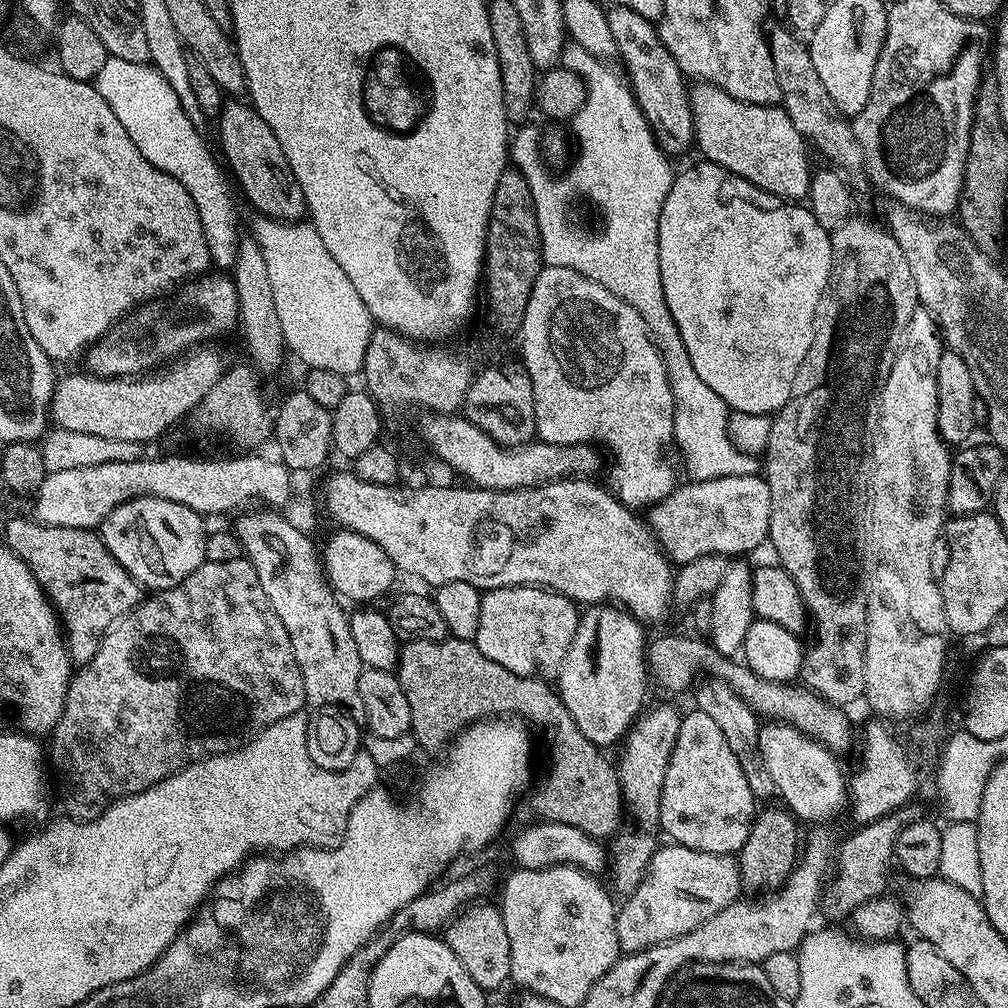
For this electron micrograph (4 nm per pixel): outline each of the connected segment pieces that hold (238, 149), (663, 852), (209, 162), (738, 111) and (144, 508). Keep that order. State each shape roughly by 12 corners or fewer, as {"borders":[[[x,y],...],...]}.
{"borders":[[[232,98],[220,148],[259,213],[292,220],[304,195],[262,114]],[[675,842],[619,905],[621,953],[690,934],[742,892],[731,855]],[[151,63],[94,83],[142,158],[192,199],[211,259],[237,254],[229,177]],[[707,82],[687,97],[695,147],[772,196],[810,187],[783,107]],[[138,497],[98,531],[148,590],[204,564],[201,513]]]}

